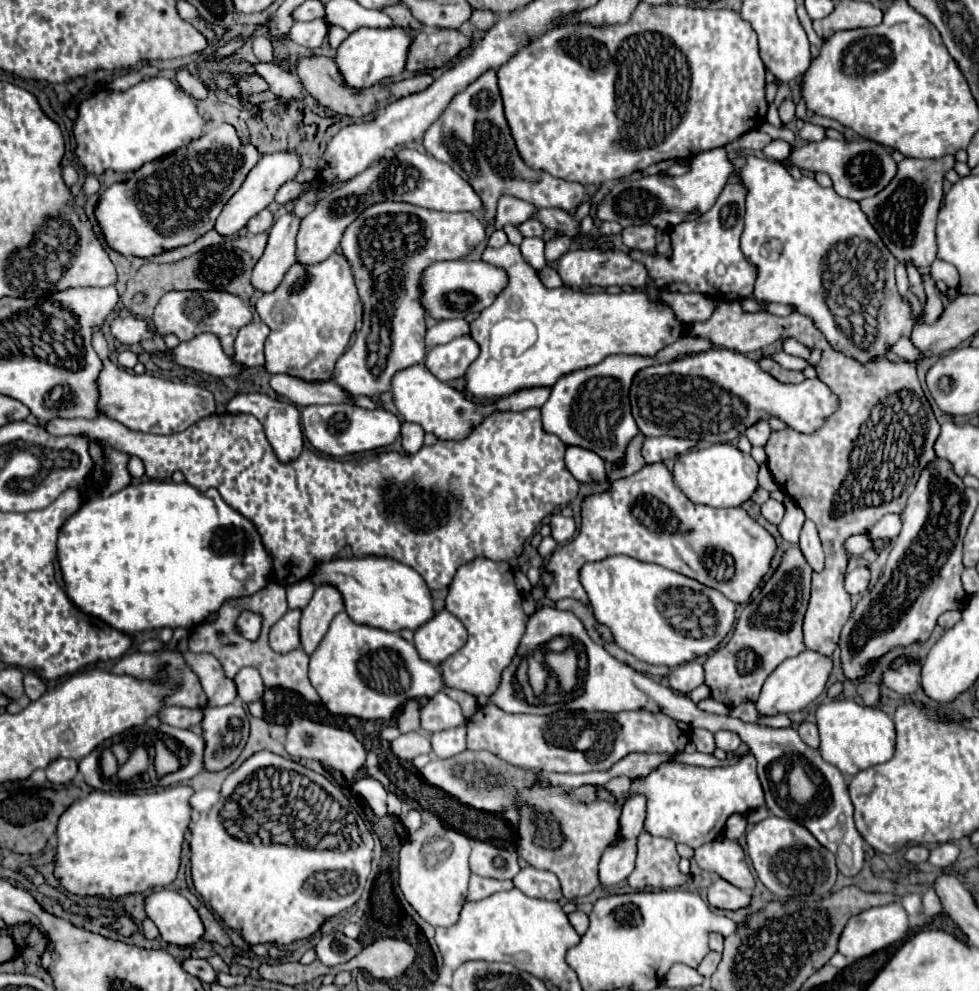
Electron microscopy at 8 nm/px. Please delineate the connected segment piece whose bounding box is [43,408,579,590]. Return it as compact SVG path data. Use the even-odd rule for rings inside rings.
M529 408L523 412L493 412L487 420L483 420L483 424L479 424L477 428L473 428L473 432L469 434L469 438L459 440L459 442L451 442L451 440L437 440L433 446L423 446L417 454L409 456L409 454L399 454L399 452L381 452L381 454L373 454L373 456L363 456L363 458L355 458L355 460L335 460L311 450L303 450L299 458L291 460L291 462L281 462L273 448L269 446L263 426L259 424L259 420L251 414L213 414L207 418L201 418L199 422L195 422L193 426L189 426L183 432L175 432L169 436L159 436L159 434L143 434L143 432L133 432L129 428L125 428L123 424L99 416L93 420L87 418L51 418L49 422L43 424L43 428L53 434L53 436L65 436L65 434L85 434L89 438L95 440L107 440L107 444L111 444L113 448L123 448L123 452L137 456L143 460L147 476L151 480L169 480L171 474L175 470L181 470L185 474L185 482L199 488L201 492L205 492L207 488L217 488L219 494L223 496L223 500L227 500L227 504L231 504L231 508L243 512L243 516L247 516L259 530L259 534L263 536L263 544L265 548L271 552L273 556L273 582L279 582L283 586L295 584L299 580L305 580L317 562L325 562L331 560L345 544L349 544L353 548L355 556L387 556L393 558L397 562L403 562L407 566L411 566L413 570L417 570L425 584L429 586L429 590L443 590L451 584L455 572L459 566L469 564L475 558L489 558L493 562L507 562L513 558L519 558L523 554L523 546L527 542L527 538L535 532L535 528L543 522L545 516L549 516L555 508L559 506L567 506L571 500L577 498L577 490L579 490L579 482L571 476L571 472L567 470L563 456L565 456L565 444L557 438L551 436L547 432L543 432L541 426L541 412L539 408Z

